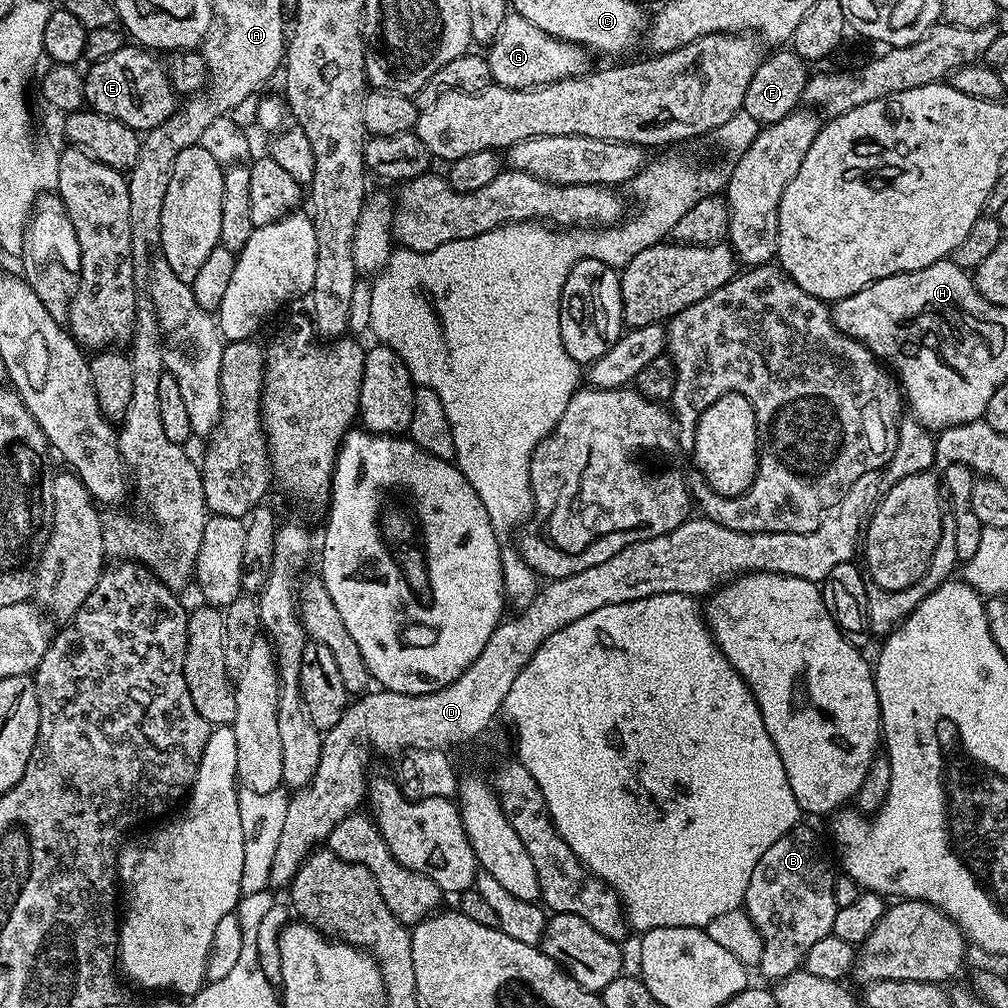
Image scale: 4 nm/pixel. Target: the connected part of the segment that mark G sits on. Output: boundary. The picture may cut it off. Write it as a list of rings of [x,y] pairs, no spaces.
[[[515,14],[505,15],[502,26],[498,26],[498,34],[486,48],[486,59],[490,66],[492,84],[500,84],[504,88],[534,88],[538,84],[553,84],[566,79],[567,76],[583,76],[586,71],[584,56],[586,56],[585,49],[580,45],[554,38],[538,30],[534,22],[526,22],[526,18]]]

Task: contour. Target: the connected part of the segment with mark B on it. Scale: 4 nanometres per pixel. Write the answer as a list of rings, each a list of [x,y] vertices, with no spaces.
[[[797,826],[788,832],[754,866],[750,886],[746,886],[743,909],[762,938],[762,958],[758,971],[770,982],[784,980],[803,965],[806,954],[818,938],[830,935],[836,903],[834,882],[837,873],[812,828]]]

